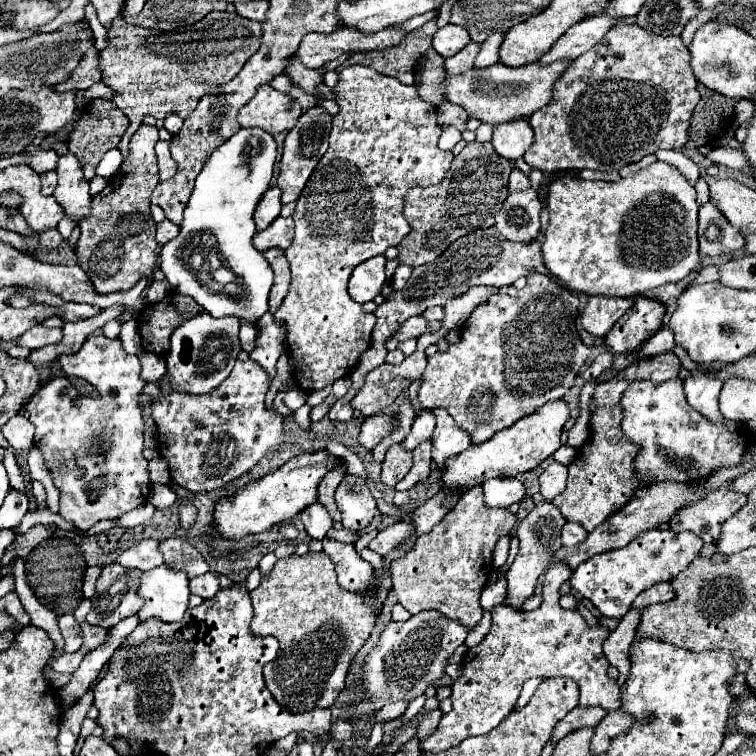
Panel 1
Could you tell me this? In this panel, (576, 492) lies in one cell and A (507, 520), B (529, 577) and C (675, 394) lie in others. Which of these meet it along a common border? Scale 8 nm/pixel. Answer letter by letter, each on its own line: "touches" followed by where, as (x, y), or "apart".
A: apart
B: touches (559, 510)
C: touches (621, 416)

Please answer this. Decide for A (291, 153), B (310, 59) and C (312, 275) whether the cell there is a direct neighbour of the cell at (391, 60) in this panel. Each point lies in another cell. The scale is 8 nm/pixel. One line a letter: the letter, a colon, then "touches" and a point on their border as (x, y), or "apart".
A: apart
B: touches (380, 48)
C: touches (380, 73)

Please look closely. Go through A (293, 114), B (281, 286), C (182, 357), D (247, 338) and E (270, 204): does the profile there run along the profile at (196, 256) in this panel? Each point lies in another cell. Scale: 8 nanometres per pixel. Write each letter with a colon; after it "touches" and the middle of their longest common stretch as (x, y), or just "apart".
A: touches (258, 127)
B: touches (272, 281)
C: touches (223, 316)
D: touches (248, 323)
E: touches (258, 206)

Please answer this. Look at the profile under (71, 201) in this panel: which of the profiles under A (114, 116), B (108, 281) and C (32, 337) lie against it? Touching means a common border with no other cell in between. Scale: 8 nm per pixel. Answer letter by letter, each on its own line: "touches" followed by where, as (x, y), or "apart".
A: touches (80, 164)
B: touches (90, 210)
C: apart

